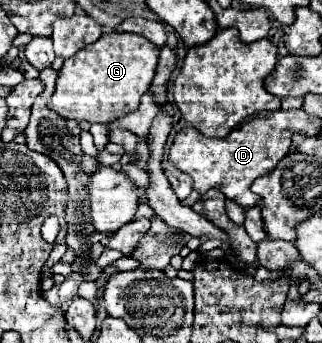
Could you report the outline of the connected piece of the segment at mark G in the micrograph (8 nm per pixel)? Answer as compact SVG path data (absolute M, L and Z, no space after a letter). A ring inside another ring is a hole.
M117 31L103 33L93 45L65 59L49 107L65 119L111 123L139 107L141 95L151 87L157 61L159 49L145 37Z

